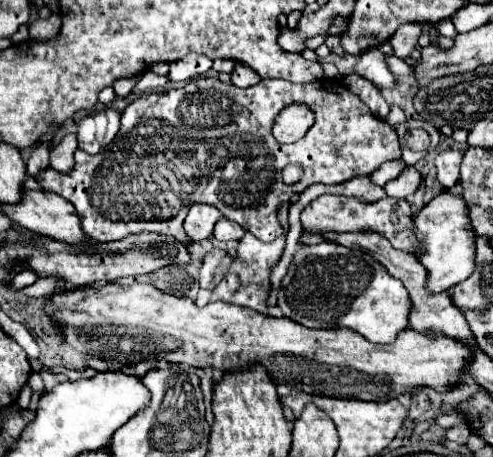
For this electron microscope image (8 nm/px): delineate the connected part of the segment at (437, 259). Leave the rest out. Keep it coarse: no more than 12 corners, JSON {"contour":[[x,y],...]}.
{"contour":[[438,194],[414,218],[430,294],[474,270],[460,196]]}

